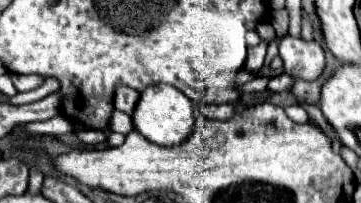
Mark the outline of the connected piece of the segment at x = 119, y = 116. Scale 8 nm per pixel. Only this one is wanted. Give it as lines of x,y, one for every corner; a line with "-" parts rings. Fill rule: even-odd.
113,110
113,116
111,116
111,128
113,132
121,132
121,134
127,134
133,130
133,122
131,118
125,114
125,112
119,112
119,110

